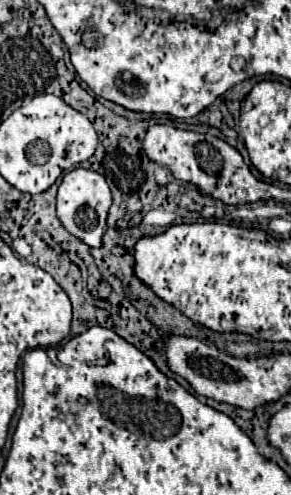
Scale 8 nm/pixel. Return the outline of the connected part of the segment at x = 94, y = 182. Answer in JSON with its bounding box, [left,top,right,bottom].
[58,169,112,249]

